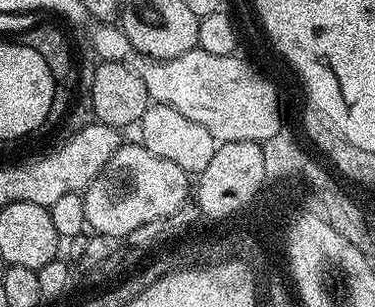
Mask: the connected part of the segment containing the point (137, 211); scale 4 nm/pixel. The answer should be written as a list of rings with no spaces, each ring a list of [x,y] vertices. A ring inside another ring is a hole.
[[[134,143],[119,146],[106,170],[82,195],[86,222],[97,234],[111,237],[130,235],[132,229],[179,214],[185,208],[182,206],[186,203],[186,194],[189,191],[191,194],[191,176],[180,169],[180,165],[172,165],[172,161],[164,161],[156,157],[156,153],[148,153],[146,147]]]

